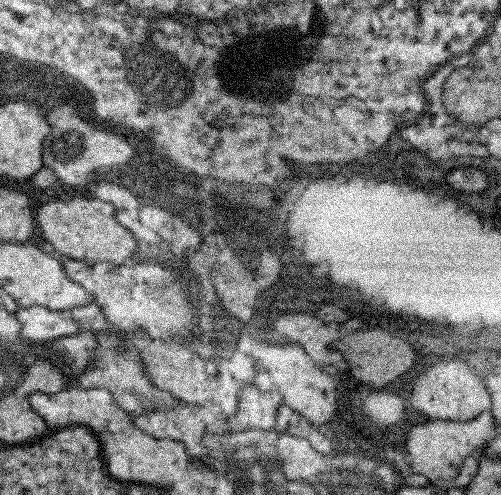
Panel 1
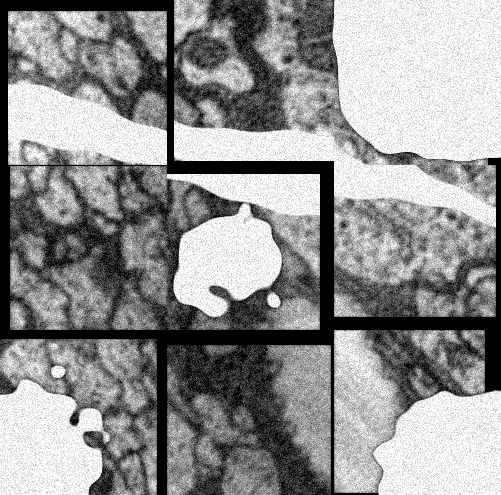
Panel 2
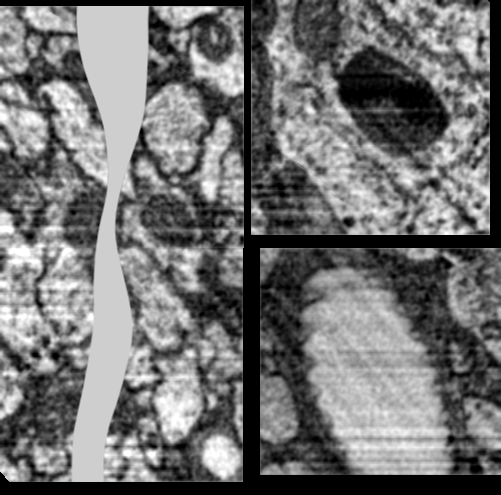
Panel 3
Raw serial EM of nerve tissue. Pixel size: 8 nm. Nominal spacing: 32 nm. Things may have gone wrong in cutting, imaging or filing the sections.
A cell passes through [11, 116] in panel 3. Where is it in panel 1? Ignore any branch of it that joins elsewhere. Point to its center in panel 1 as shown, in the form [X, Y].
[40, 326]

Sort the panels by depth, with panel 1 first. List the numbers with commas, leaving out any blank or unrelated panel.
1, 2, 3

